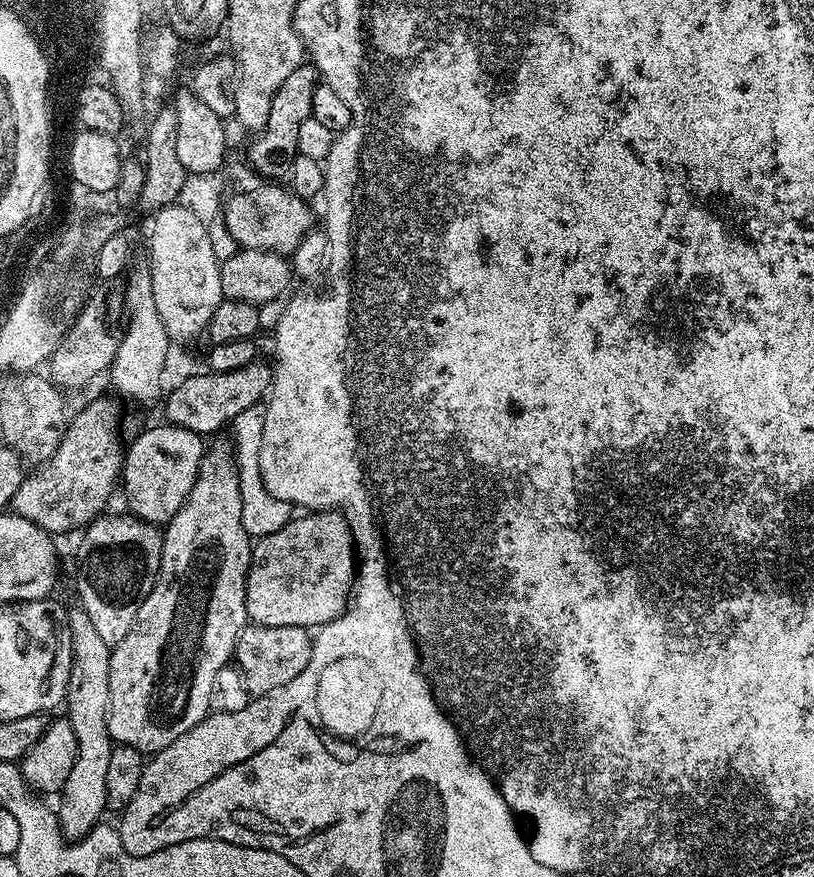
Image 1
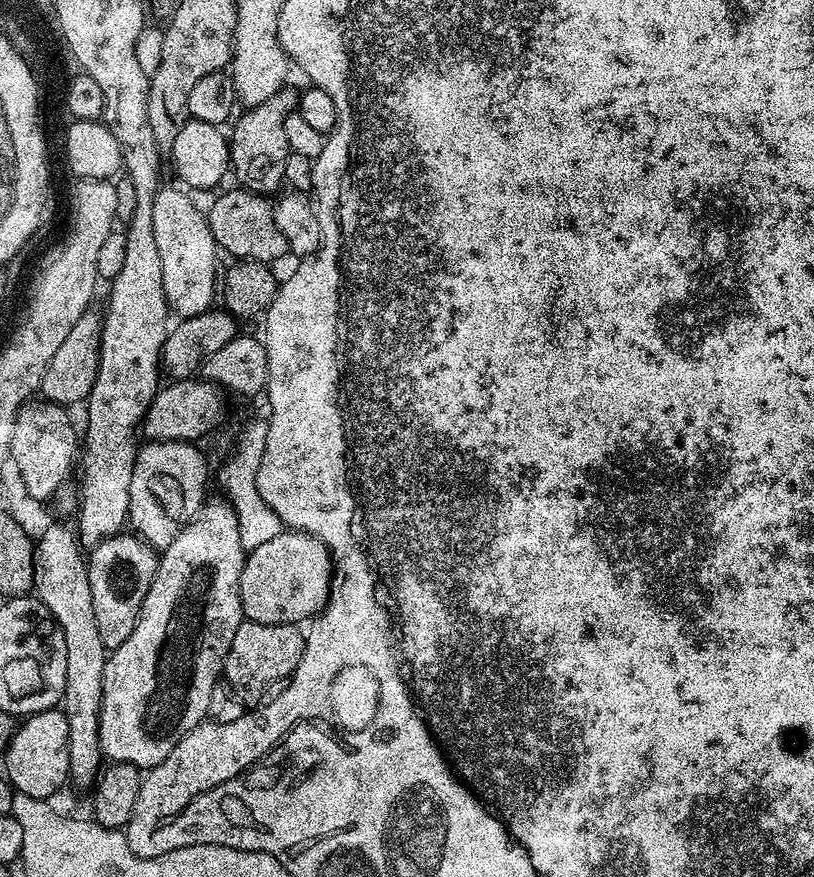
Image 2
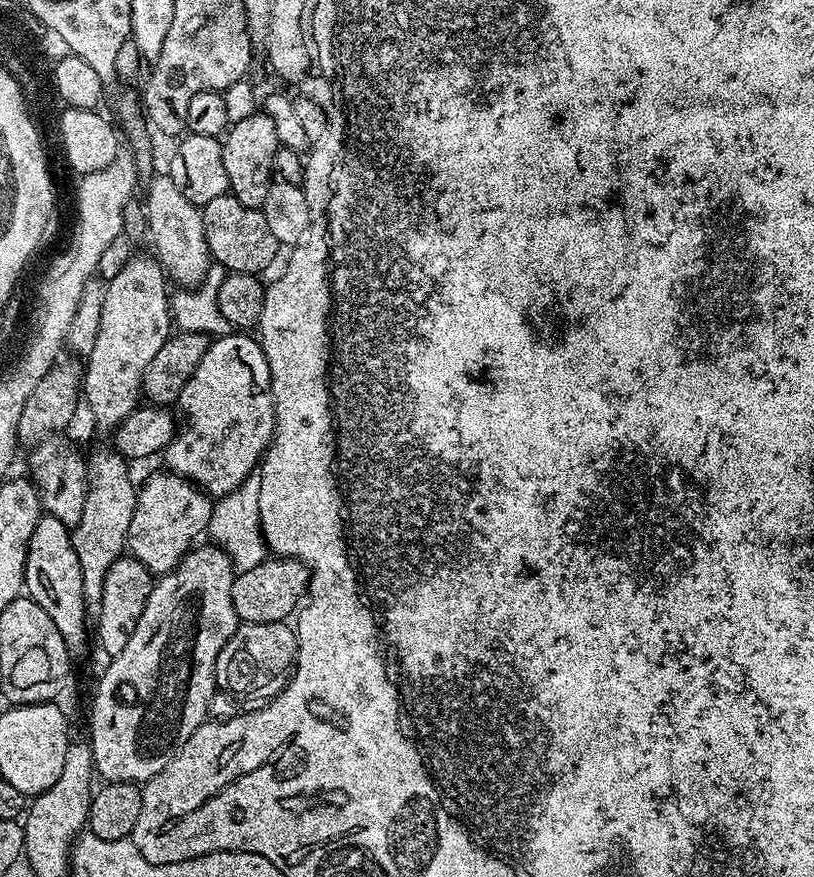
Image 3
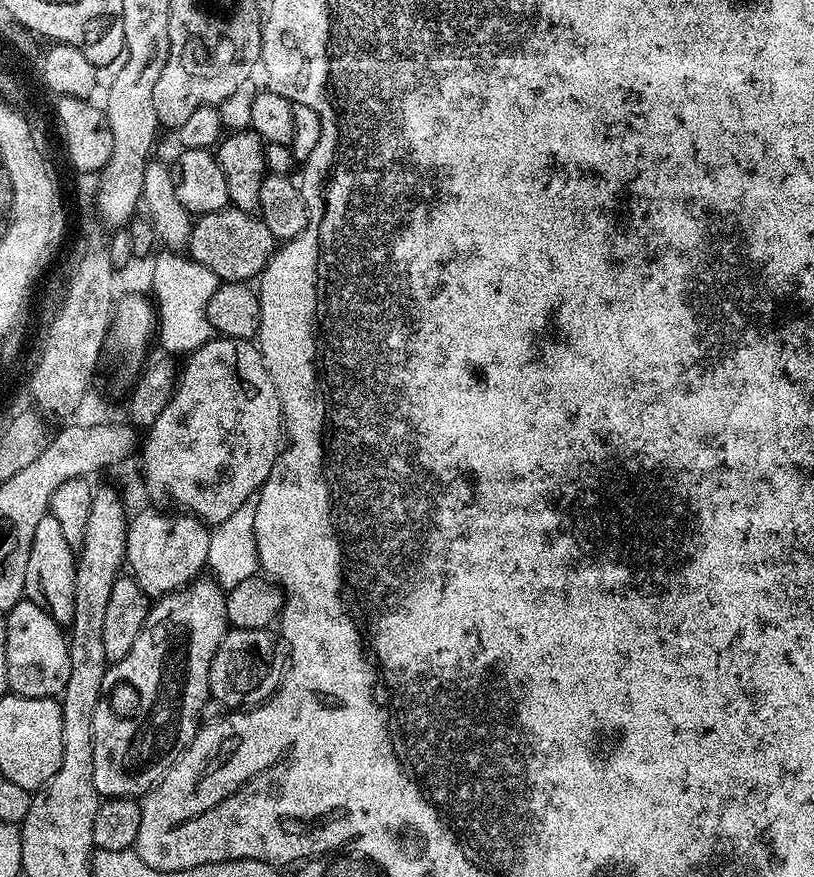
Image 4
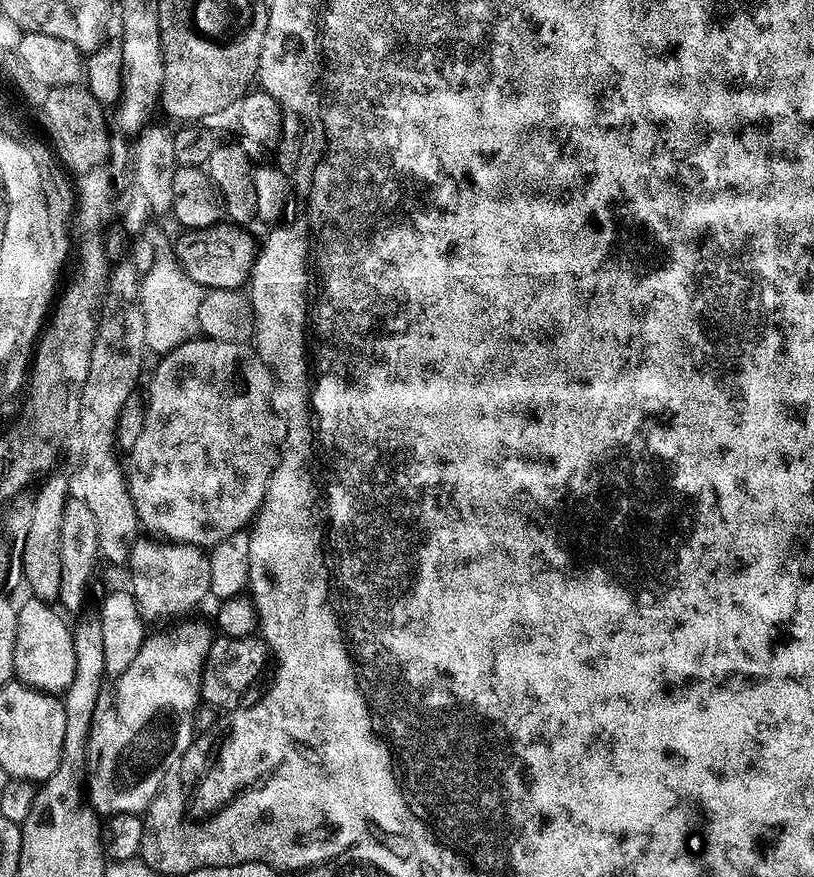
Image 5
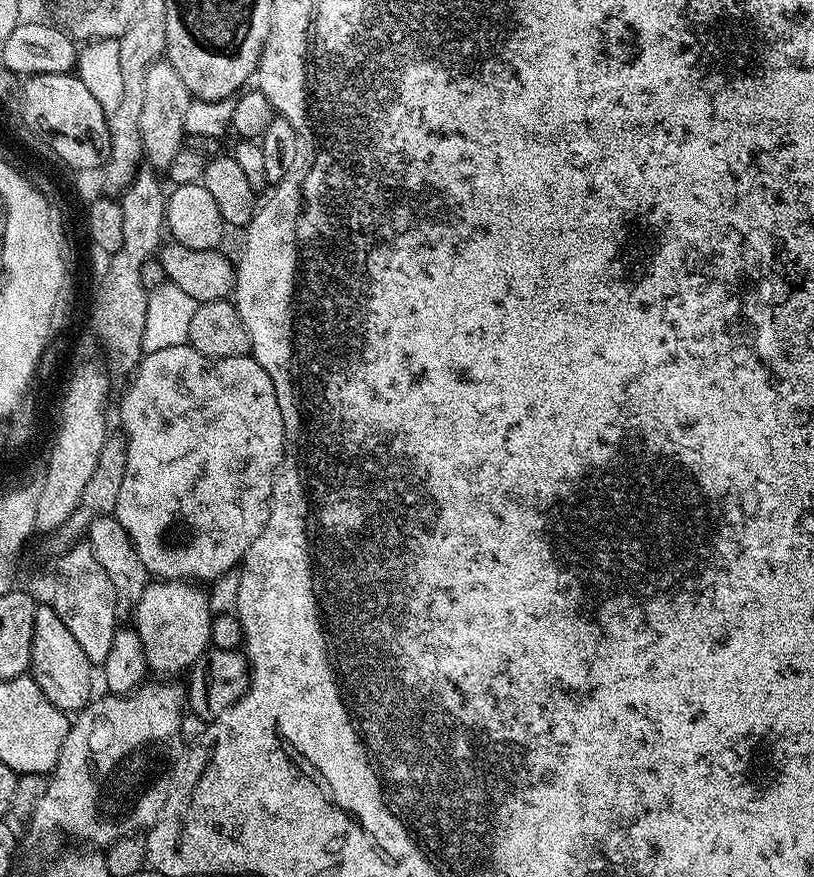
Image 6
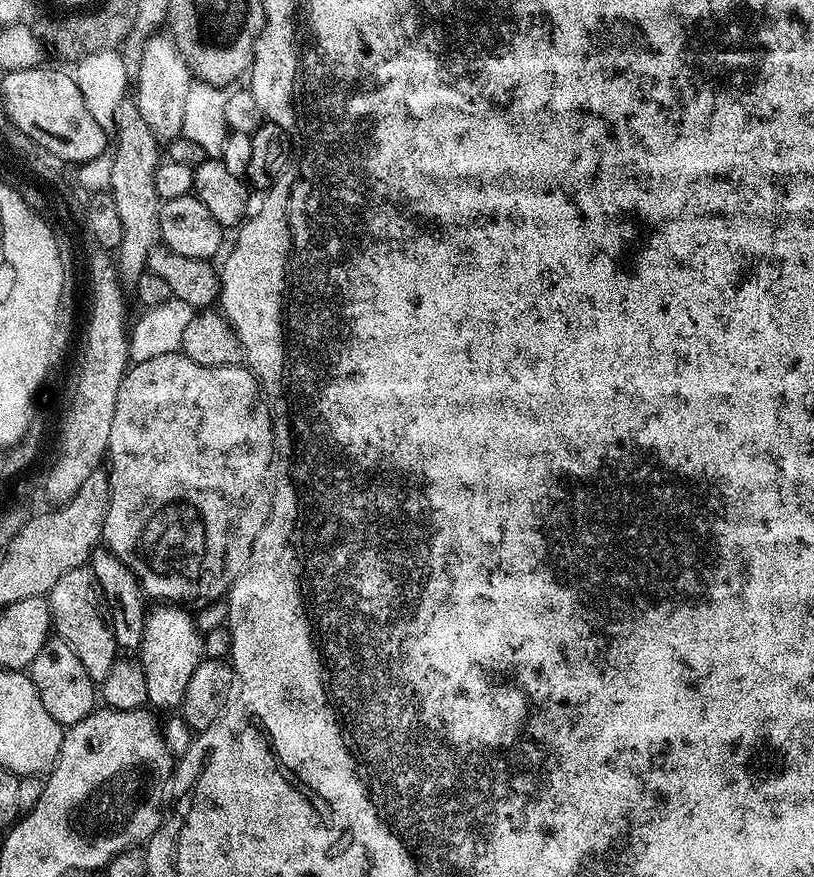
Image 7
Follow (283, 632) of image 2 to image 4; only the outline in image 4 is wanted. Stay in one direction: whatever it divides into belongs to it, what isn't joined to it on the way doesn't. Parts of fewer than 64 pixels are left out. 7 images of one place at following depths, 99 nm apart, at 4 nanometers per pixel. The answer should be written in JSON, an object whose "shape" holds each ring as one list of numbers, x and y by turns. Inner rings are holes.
{"shape":[[271,627,232,628,225,634,210,662,209,697,217,699,225,709,240,710,245,706,264,703,280,687,282,648,278,643,277,633,275,631,272,633,272,631]]}

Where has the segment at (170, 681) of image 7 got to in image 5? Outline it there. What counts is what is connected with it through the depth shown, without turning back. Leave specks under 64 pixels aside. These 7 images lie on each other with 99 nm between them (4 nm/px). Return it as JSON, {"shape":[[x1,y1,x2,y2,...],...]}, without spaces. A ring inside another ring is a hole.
{"shape":[[138,538,132,547,128,563,132,570,130,591,145,625,160,624,163,620,188,618,192,611,210,596,209,553,192,544,161,542,156,538]]}

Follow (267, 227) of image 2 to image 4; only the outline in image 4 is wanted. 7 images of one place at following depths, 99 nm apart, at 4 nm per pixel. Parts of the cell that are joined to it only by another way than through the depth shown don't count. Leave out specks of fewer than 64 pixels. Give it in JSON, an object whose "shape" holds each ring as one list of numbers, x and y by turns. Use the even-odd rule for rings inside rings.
{"shape":[[229,206,220,212,195,217,186,252,212,271,220,282,248,282,259,277,277,247,276,237,270,234,259,215]]}

